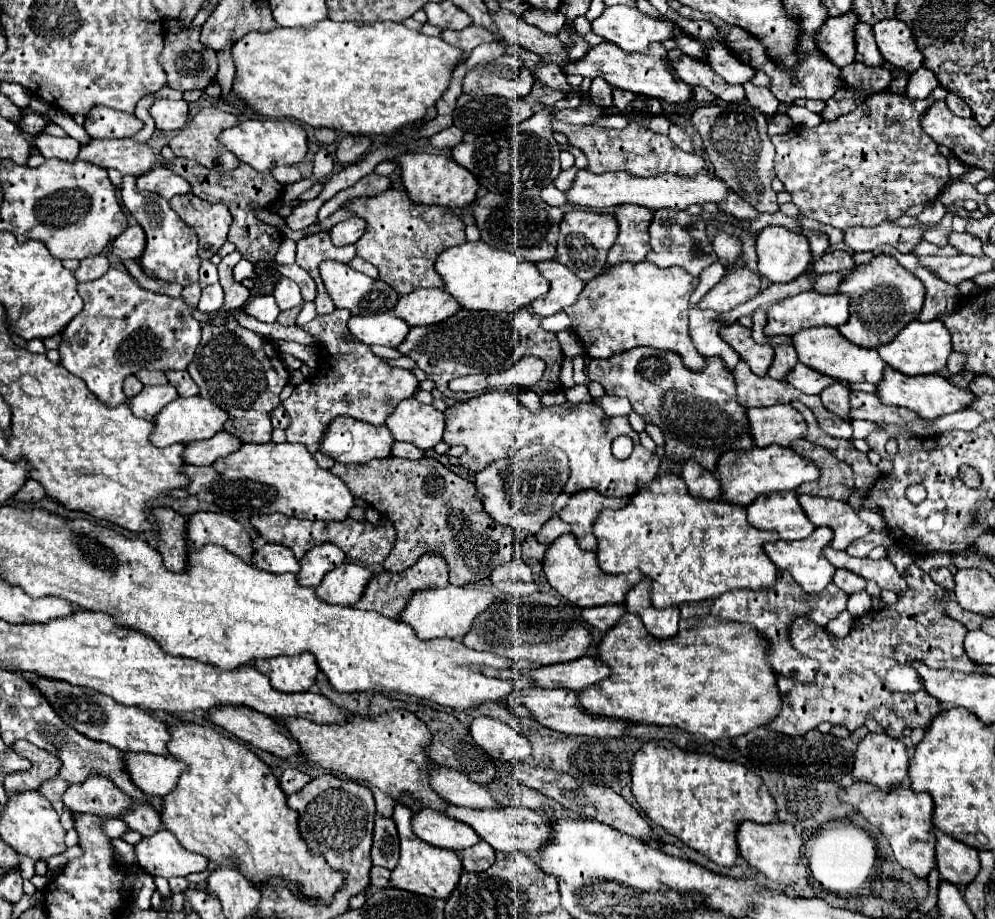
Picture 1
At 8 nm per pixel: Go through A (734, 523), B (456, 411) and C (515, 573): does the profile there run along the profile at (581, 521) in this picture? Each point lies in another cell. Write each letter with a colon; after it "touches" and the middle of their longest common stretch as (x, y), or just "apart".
A: touches (596, 518)
B: touches (600, 493)
C: apart

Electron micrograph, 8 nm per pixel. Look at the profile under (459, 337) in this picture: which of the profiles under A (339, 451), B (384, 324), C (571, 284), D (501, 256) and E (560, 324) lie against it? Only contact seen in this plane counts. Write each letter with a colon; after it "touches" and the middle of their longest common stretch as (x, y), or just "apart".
A: apart
B: touches (403, 339)
C: touches (534, 313)
D: touches (494, 311)
E: touches (546, 329)

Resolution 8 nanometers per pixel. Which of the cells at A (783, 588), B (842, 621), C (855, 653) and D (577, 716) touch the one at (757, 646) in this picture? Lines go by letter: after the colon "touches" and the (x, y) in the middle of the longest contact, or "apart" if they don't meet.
A: touches (756, 631)
B: apart
C: touches (780, 699)
D: touches (599, 715)

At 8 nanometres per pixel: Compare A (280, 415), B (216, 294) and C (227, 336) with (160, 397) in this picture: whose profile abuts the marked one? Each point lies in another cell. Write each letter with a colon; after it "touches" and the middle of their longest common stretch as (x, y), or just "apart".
A: apart
B: apart
C: apart

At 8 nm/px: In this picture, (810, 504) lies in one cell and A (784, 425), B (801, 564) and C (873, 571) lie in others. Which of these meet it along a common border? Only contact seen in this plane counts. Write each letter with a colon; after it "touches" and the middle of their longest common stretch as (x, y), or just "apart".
A: apart
B: touches (830, 529)
C: touches (836, 549)

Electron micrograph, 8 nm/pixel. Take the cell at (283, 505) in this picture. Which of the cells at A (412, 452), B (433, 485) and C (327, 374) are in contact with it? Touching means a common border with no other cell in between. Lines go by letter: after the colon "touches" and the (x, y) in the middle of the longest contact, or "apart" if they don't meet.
A: apart
B: touches (342, 481)
C: touches (301, 444)

